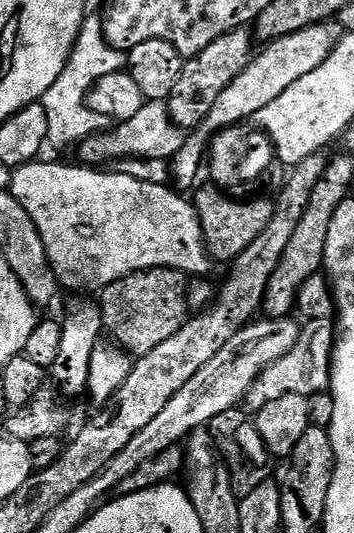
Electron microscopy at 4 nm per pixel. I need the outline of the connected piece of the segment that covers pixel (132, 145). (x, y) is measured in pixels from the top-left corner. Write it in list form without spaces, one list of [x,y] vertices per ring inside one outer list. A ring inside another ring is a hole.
[[[162,100],[145,102],[142,110],[134,114],[134,118],[121,120],[109,132],[101,131],[95,136],[88,137],[79,145],[81,161],[92,166],[100,166],[103,160],[115,161],[117,158],[135,158],[138,160],[163,160],[168,162],[174,157],[186,139],[185,129],[179,128],[170,118],[168,106]]]

